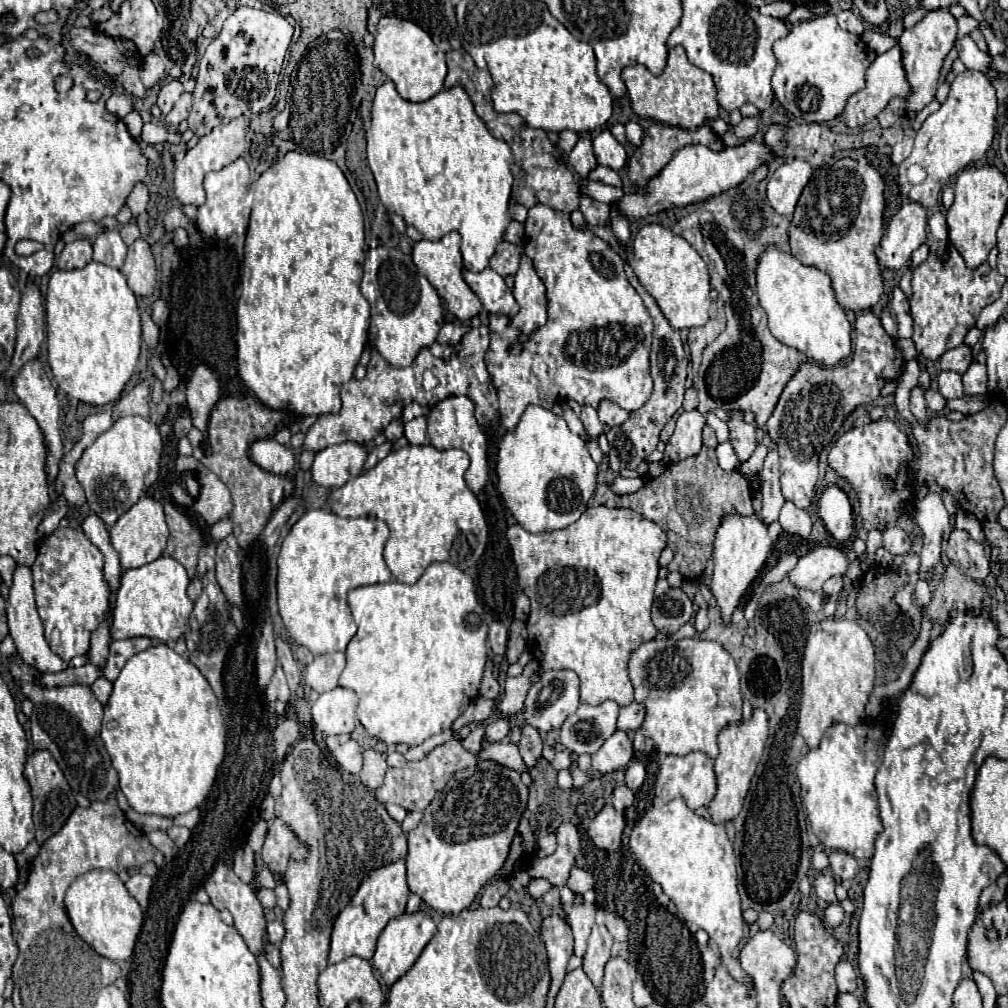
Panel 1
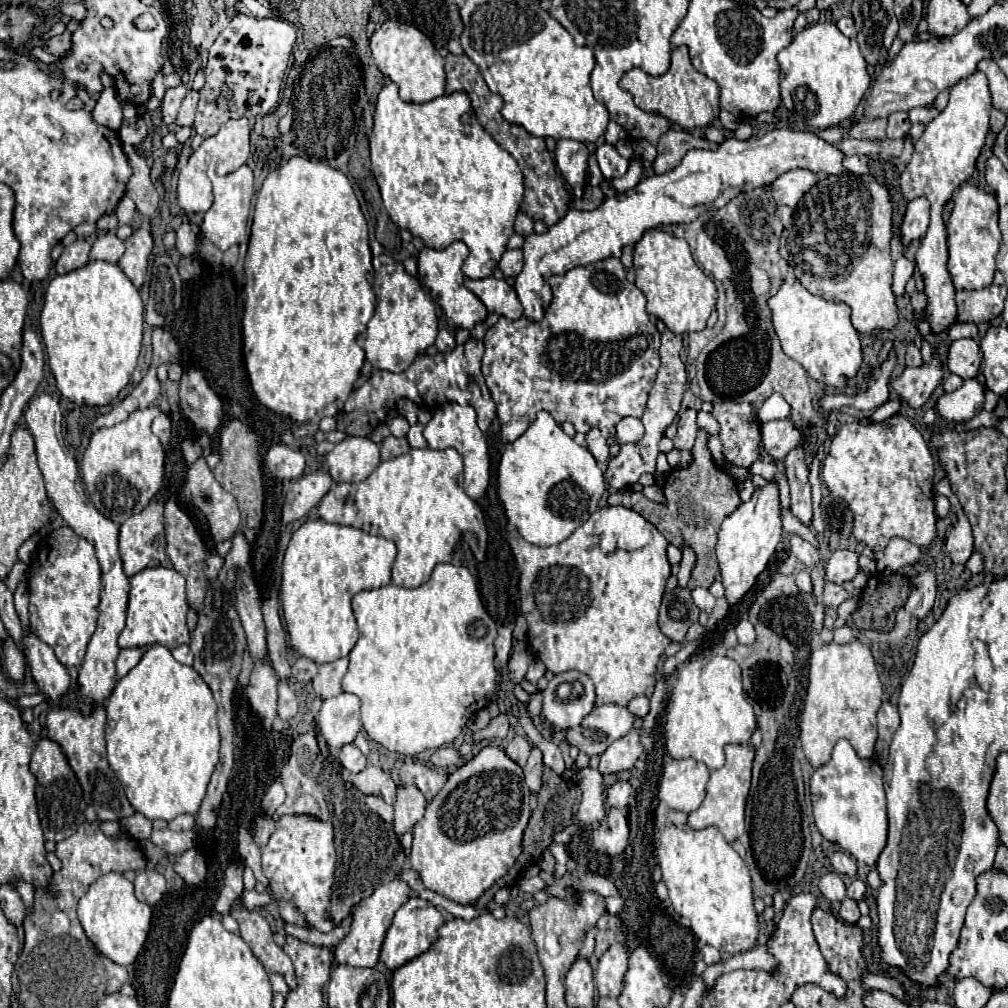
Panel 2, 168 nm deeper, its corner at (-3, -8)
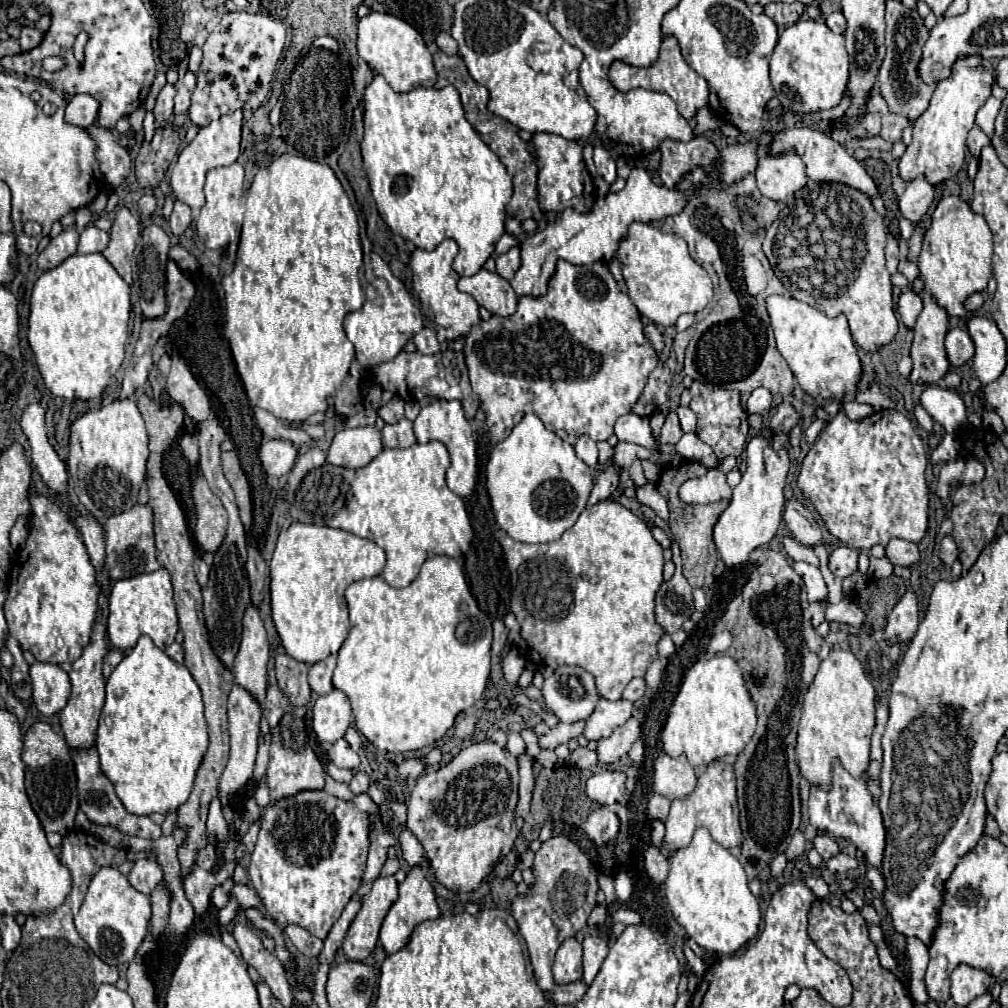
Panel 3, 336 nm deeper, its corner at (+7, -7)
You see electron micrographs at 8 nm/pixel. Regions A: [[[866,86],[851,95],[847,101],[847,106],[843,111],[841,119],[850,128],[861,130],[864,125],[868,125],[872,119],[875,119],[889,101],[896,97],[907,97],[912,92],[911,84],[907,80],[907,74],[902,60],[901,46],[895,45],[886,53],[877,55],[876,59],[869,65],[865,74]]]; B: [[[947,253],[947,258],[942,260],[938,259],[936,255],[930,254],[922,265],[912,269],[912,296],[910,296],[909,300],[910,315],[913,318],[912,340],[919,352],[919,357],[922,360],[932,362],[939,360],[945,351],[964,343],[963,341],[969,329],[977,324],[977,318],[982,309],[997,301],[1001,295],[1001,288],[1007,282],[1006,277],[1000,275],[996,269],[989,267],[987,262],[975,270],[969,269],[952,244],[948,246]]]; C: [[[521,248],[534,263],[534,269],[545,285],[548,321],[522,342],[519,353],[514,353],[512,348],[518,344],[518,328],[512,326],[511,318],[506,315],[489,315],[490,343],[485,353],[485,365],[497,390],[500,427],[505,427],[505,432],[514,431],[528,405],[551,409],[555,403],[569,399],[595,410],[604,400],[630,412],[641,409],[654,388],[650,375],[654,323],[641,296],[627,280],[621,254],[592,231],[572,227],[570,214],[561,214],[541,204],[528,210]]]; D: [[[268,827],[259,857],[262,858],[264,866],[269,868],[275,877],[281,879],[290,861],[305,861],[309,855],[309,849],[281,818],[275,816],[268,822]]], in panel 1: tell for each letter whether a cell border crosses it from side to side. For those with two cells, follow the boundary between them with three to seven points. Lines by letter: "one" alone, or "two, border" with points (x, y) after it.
A: one
B: one
C: one
D: one

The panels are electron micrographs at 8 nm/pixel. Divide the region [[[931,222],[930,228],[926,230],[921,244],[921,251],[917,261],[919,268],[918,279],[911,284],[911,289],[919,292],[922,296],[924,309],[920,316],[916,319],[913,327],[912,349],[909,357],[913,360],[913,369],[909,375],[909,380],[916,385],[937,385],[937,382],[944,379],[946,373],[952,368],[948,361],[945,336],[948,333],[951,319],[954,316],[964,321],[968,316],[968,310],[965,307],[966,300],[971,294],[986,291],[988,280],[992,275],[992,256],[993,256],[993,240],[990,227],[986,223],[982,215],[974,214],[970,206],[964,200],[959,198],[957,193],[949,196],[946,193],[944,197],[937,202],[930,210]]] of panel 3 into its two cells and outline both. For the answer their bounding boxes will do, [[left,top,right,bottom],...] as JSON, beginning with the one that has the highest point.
[[917,193,993,321],[909,277,952,385]]

